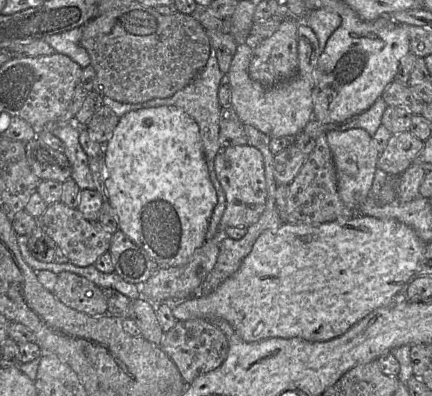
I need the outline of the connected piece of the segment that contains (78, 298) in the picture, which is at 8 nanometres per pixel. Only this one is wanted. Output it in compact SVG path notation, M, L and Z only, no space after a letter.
M58 273L52 293L66 306L90 316L107 314L102 288L78 274Z

